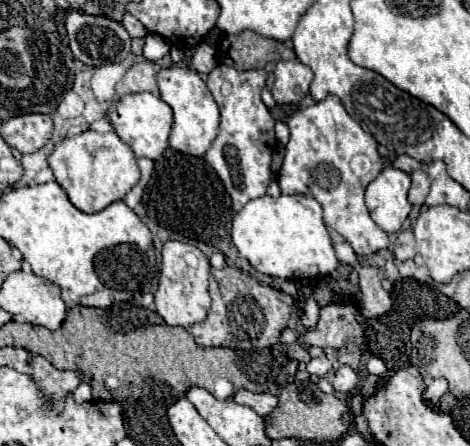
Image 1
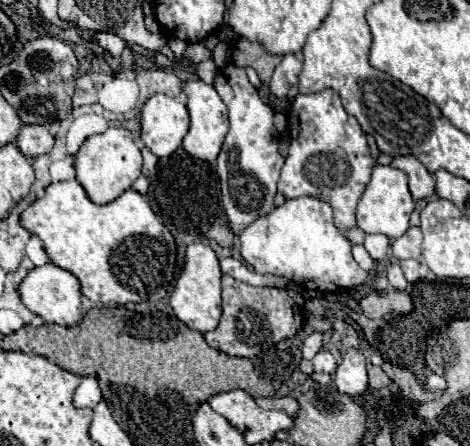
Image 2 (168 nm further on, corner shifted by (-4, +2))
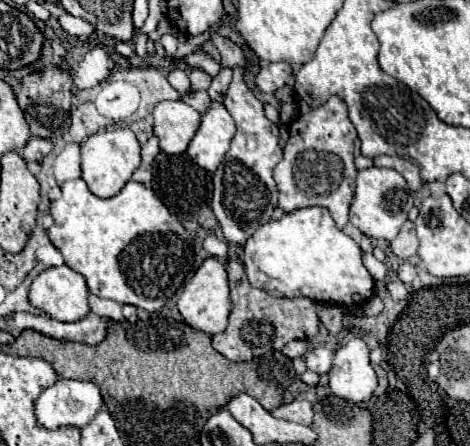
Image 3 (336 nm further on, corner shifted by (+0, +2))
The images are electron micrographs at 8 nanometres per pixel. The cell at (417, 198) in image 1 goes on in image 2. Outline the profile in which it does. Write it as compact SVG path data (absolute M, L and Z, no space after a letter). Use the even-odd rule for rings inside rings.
M401 155L393 157L391 167L397 167L407 173L409 189L411 189L411 195L415 201L435 195L435 181L433 181L431 173L415 157L401 157Z

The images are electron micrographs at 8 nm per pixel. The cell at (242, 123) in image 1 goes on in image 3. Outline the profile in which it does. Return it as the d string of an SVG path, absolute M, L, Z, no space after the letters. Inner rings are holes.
M233 69L233 79L225 93L225 107L231 113L237 131L231 141L225 161L213 175L213 213L221 225L227 243L243 245L243 241L261 225L271 221L273 209L277 207L277 187L273 181L273 167L281 161L283 151L279 149L279 129L267 121L263 103L251 93L243 81L243 69Z

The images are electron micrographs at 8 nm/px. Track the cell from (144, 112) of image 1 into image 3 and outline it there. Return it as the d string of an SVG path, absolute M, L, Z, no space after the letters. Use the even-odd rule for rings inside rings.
M181 99L157 103L153 109L153 133L159 137L159 149L171 155L183 153L199 127L199 117L201 113Z

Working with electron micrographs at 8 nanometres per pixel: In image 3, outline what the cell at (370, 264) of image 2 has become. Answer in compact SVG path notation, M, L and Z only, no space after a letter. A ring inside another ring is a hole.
M363 253L363 265L365 265L365 269L371 273L371 277L373 277L375 281L385 279L385 275L387 275L387 267L385 267L385 263L377 261L371 253Z

